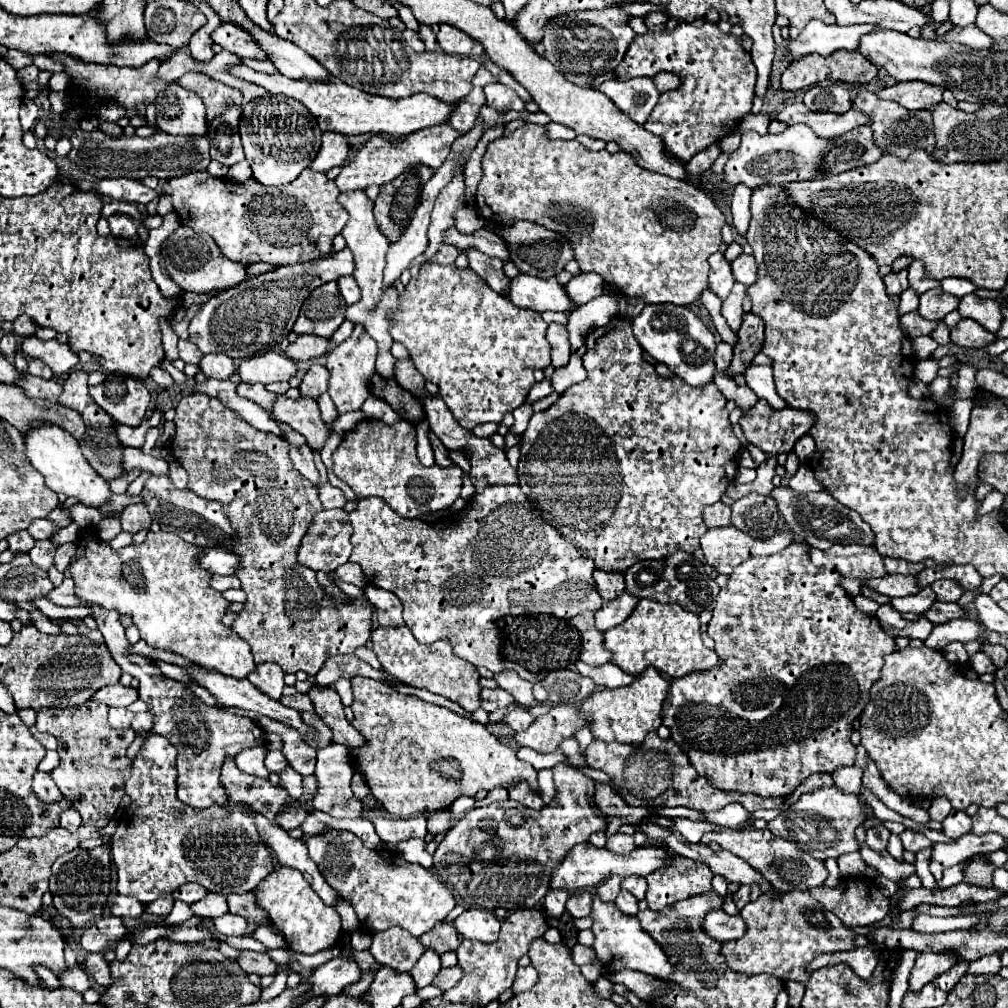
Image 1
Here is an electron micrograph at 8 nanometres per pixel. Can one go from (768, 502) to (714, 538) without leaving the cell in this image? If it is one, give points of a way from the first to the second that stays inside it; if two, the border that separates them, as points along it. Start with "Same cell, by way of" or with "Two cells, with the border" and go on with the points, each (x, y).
Two cells, with the border (732, 524), (737, 529), (757, 539), (772, 537), (778, 530)

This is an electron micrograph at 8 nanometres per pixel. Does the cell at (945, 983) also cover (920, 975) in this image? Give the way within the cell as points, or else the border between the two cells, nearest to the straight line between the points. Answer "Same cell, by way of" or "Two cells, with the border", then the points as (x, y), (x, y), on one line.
Two cells, with the border (931, 982), (934, 978), (938, 978), (939, 975), (942, 975), (945, 971), (948, 971), (951, 967), (954, 967), (955, 963), (958, 963), (960, 960)

